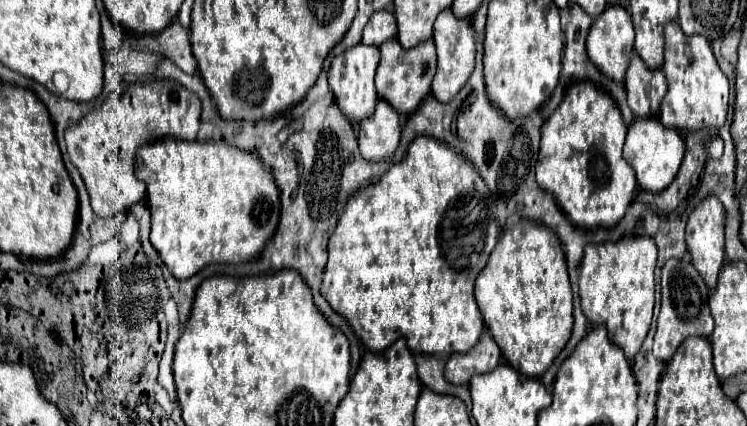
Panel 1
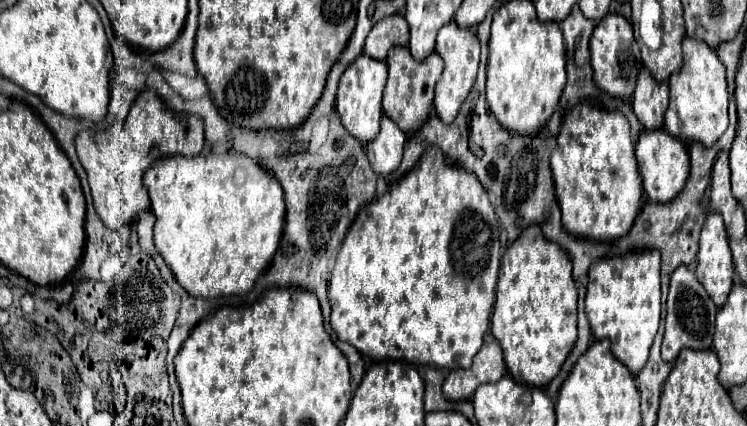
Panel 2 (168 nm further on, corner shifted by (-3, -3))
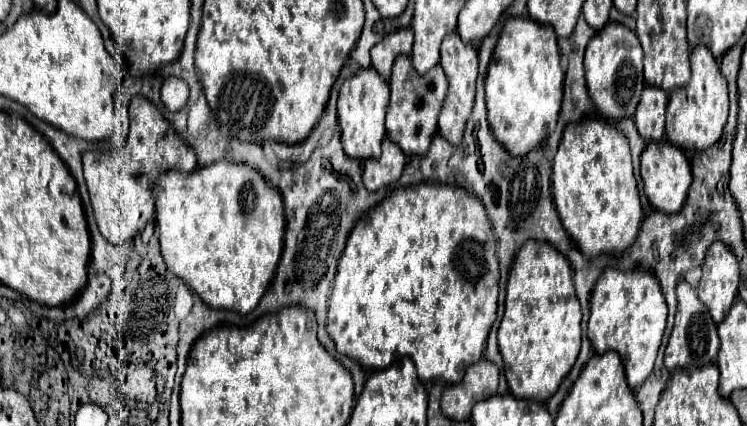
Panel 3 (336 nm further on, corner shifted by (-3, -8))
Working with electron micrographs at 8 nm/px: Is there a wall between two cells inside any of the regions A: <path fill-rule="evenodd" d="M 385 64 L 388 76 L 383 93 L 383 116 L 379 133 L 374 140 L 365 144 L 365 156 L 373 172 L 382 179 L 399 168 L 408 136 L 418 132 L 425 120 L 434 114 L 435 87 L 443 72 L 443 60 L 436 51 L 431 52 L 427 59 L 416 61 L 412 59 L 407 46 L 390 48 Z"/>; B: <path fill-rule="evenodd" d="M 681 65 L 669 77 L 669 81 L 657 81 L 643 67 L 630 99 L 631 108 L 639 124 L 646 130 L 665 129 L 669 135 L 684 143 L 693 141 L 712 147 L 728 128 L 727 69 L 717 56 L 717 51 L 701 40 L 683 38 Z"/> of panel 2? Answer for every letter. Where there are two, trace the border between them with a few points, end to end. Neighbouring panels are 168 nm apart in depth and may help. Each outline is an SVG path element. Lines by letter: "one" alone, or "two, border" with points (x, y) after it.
A: two, border (383, 115), (389, 116), (408, 135)
B: two, border (668, 82), (668, 103), (663, 116), (663, 127)

